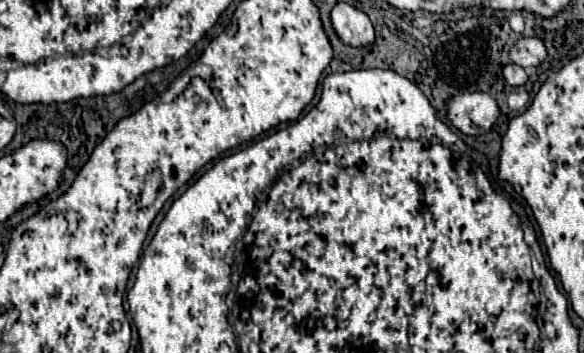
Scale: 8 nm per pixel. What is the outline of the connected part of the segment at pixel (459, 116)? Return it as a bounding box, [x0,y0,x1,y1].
[447,92,499,136]

